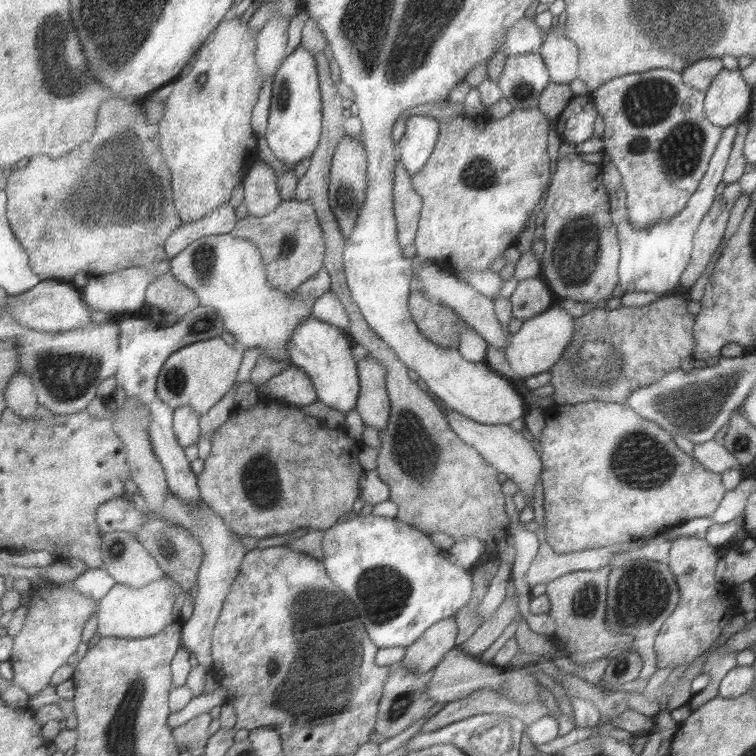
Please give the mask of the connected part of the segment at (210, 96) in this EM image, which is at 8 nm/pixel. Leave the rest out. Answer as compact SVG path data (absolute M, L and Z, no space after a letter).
M233 18L231 20L225 19L221 22L221 25L217 28L214 38L210 43L207 43L198 56L198 60L193 66L193 70L189 75L186 75L184 80L180 82L174 82L176 88L167 100L167 112L164 120L161 122L161 148L162 155L172 169L174 175L174 196L176 197L176 211L180 211L180 217L184 219L185 223L196 222L208 214L212 214L214 210L220 208L220 206L228 205L230 200L234 198L234 190L245 182L246 176L250 170L253 169L254 164L260 161L260 142L258 142L258 136L254 132L254 126L252 126L252 120L254 120L254 110L256 110L256 104L260 102L260 96L262 96L262 88L264 88L264 79L262 79L262 71L260 71L260 65L258 65L258 34L260 29L252 29L250 27L249 20L241 20L239 18Z

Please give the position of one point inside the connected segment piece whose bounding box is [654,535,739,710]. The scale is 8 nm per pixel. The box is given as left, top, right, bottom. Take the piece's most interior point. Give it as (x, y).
(706, 606)

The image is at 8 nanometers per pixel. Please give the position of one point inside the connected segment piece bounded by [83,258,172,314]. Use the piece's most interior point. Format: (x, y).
(125, 292)

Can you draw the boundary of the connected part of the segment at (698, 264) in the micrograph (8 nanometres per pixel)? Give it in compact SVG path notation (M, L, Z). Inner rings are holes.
M738 181L726 184L721 196L716 196L705 217L702 218L698 230L693 236L693 250L690 262L686 264L680 276L680 286L689 290L706 270L706 265L720 247L730 210L742 194Z

